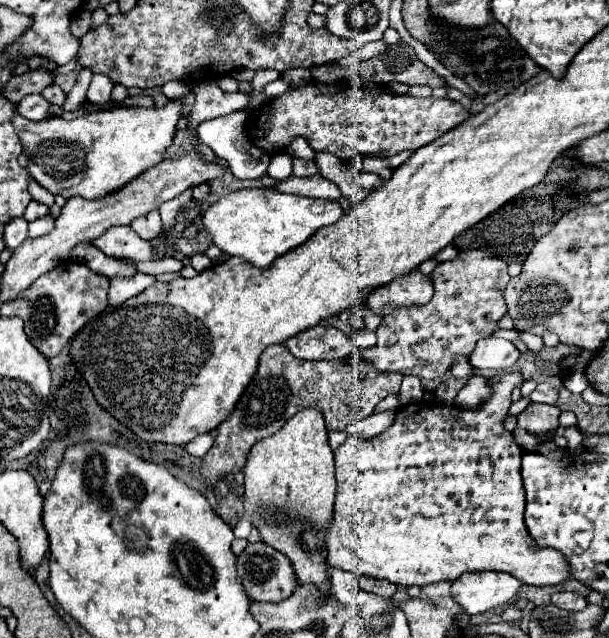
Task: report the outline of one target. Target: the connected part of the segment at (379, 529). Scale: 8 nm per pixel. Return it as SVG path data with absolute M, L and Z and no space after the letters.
M500 372L492 378L488 378L488 386L492 388L492 394L478 406L478 408L460 408L454 404L440 404L440 402L412 402L406 406L400 406L396 412L396 418L392 426L388 426L384 432L364 438L360 434L352 434L346 438L344 444L338 446L334 452L336 460L336 504L334 504L334 516L328 522L328 526L318 528L314 524L306 524L302 532L302 544L306 550L324 550L326 552L326 564L332 568L340 568L346 572L352 572L356 576L370 576L380 580L390 580L394 584L402 586L426 586L432 582L442 580L456 580L464 572L482 572L482 570L496 570L496 572L508 572L514 578L518 578L522 584L532 586L556 586L570 578L570 566L564 562L562 554L552 548L540 548L536 542L532 542L526 526L524 526L524 486L520 476L520 458L524 450L516 444L512 432L504 428L504 418L508 414L508 408L512 404L510 394L514 388L520 388L524 382L522 372Z

